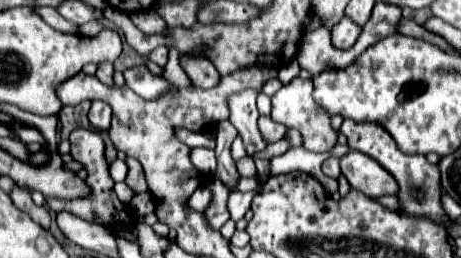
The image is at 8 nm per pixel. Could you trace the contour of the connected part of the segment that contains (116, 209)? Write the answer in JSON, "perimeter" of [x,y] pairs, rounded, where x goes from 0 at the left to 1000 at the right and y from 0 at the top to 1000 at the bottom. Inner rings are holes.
{"perimeter":[[[165,500],[152,523],[152,601],[161,624],[178,632],[178,647],[187,655],[191,686],[187,686],[187,717],[195,725],[195,748],[169,771],[126,771],[126,764],[104,764],[100,795],[113,818],[156,818],[161,833],[187,849],[187,857],[204,857],[217,864],[226,880],[286,880],[291,872],[291,826],[282,810],[282,795],[273,802],[247,748],[247,702],[234,671],[234,624],[226,616],[226,547],[217,531],[217,516],[208,508],[191,508],[191,500]]]}

